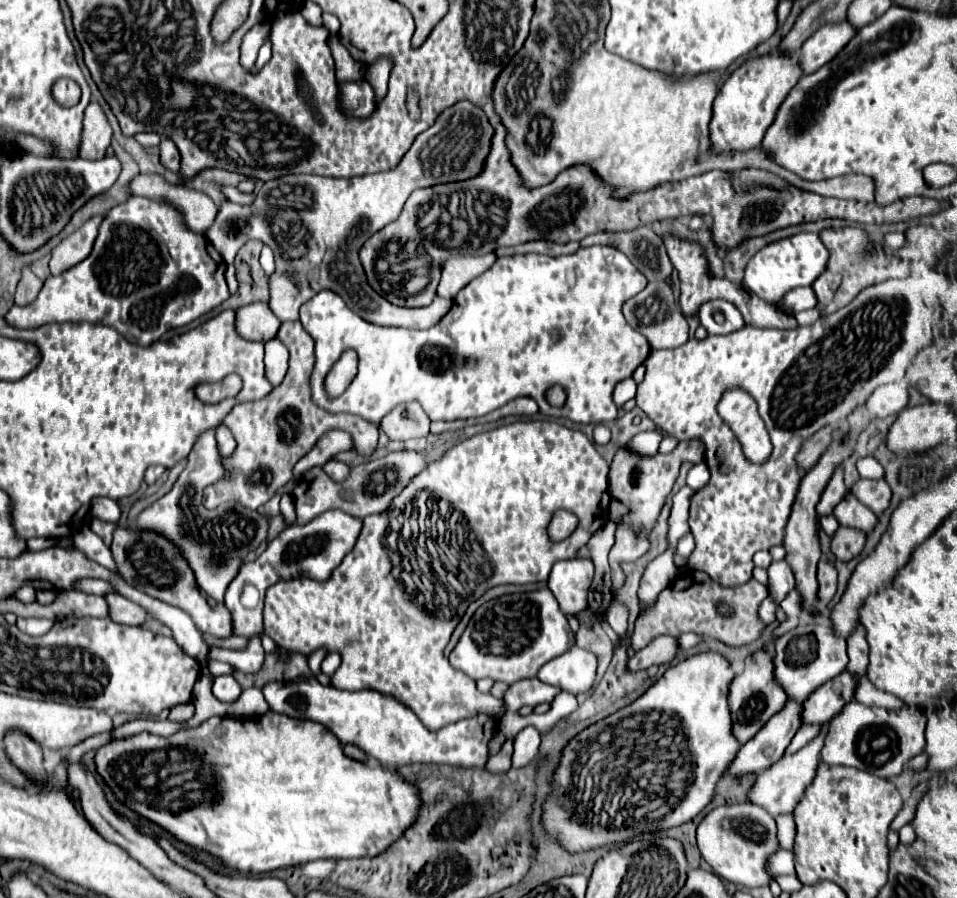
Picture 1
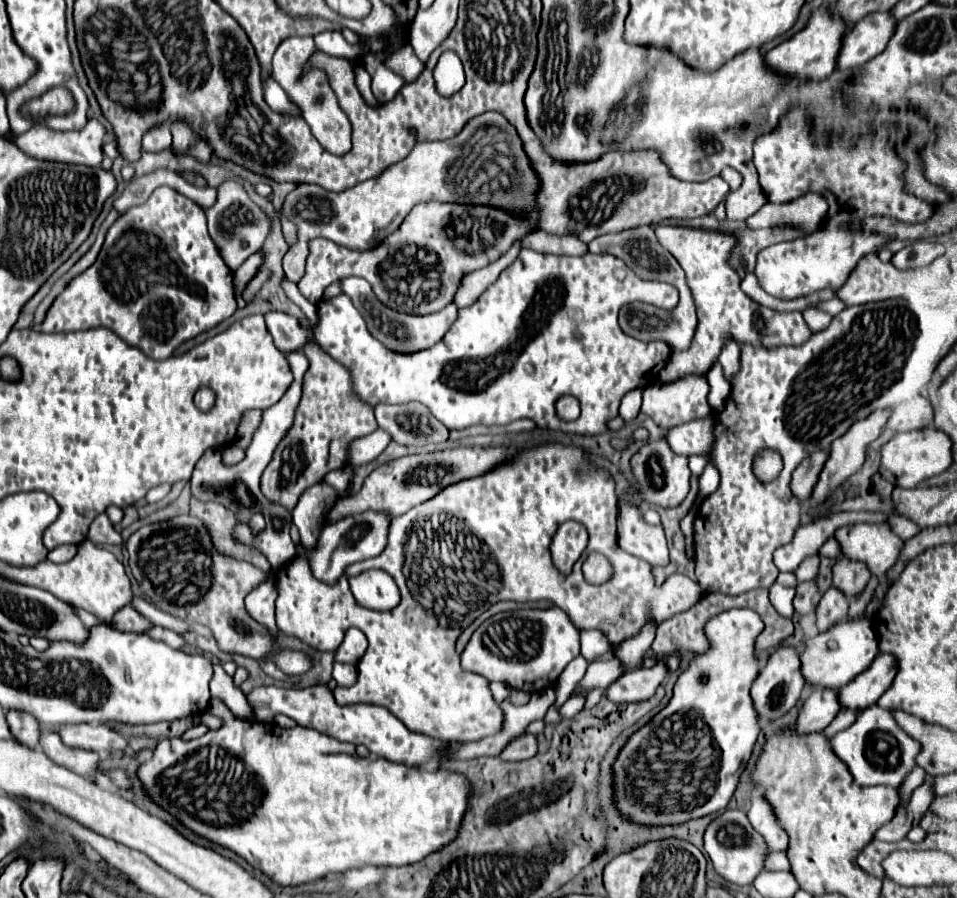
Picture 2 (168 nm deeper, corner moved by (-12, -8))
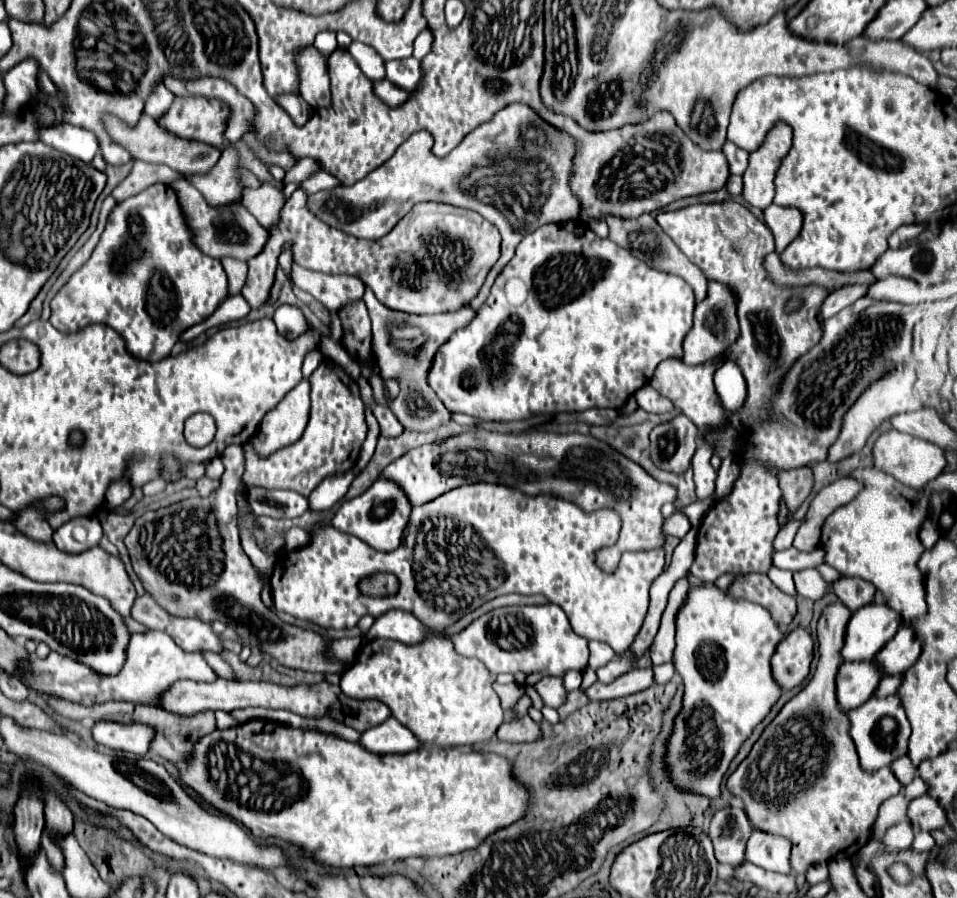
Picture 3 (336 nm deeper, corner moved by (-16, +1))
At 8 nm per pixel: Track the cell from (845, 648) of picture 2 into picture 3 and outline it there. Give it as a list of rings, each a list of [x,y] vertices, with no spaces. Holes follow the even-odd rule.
[[[864,605],[852,613],[842,649],[844,661],[874,659],[876,653],[896,635],[902,617],[888,605]]]

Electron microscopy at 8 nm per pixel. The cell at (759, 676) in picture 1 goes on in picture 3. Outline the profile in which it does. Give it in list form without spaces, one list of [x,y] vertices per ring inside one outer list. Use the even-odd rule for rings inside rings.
[[[802,627],[794,629],[780,641],[772,657],[774,679],[780,683],[784,691],[800,685],[810,673],[812,659],[814,659],[814,639],[810,631]]]

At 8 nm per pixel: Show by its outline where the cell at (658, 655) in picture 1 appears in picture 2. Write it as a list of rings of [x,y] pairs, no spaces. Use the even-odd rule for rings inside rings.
[[[658,660],[656,666],[652,668],[634,668],[628,670],[620,680],[612,682],[608,688],[608,698],[612,702],[642,702],[648,700],[654,692],[656,686],[664,682],[668,676],[668,666],[666,660]]]

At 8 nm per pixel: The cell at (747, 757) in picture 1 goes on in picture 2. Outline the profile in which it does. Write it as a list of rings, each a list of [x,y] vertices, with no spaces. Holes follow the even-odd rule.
[[[814,690],[808,700],[804,700],[802,708],[796,714],[796,720],[792,724],[794,732],[798,736],[820,732],[826,728],[834,716],[840,712],[838,706],[838,694],[832,690]]]

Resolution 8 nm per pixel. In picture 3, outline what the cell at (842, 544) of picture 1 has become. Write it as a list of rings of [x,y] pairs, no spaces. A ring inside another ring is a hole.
[[[842,577],[840,581],[836,581],[834,585],[834,593],[838,595],[838,599],[854,613],[856,609],[870,605],[874,599],[874,585],[864,581],[864,579],[854,579],[854,577]]]

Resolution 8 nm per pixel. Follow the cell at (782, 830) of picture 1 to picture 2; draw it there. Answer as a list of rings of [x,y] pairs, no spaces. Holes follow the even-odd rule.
[[[774,852],[766,858],[766,870],[790,870],[790,860],[784,852]]]

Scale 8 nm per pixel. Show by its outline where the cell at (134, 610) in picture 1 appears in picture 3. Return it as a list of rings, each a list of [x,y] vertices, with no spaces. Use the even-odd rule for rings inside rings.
[[[204,653],[204,659],[210,663],[210,667],[216,671],[216,675],[220,679],[228,679],[228,681],[236,681],[236,673],[234,669],[220,657],[220,655],[214,655],[214,653]]]

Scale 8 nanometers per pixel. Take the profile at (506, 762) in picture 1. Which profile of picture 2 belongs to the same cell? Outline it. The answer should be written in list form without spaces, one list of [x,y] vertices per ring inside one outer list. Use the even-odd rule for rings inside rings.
[[[526,734],[526,736],[522,736],[522,738],[518,738],[518,740],[510,742],[510,744],[502,750],[500,758],[502,758],[502,760],[508,760],[508,762],[516,762],[516,760],[530,760],[532,756],[536,756],[536,752],[538,752],[536,736]]]

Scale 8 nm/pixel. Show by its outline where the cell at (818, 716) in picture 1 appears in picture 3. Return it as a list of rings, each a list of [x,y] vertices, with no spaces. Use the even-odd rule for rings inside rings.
[[[902,625],[894,635],[894,639],[888,641],[886,647],[876,655],[876,661],[884,675],[904,673],[908,667],[916,663],[920,651],[922,651],[922,643],[912,631],[912,627]]]

